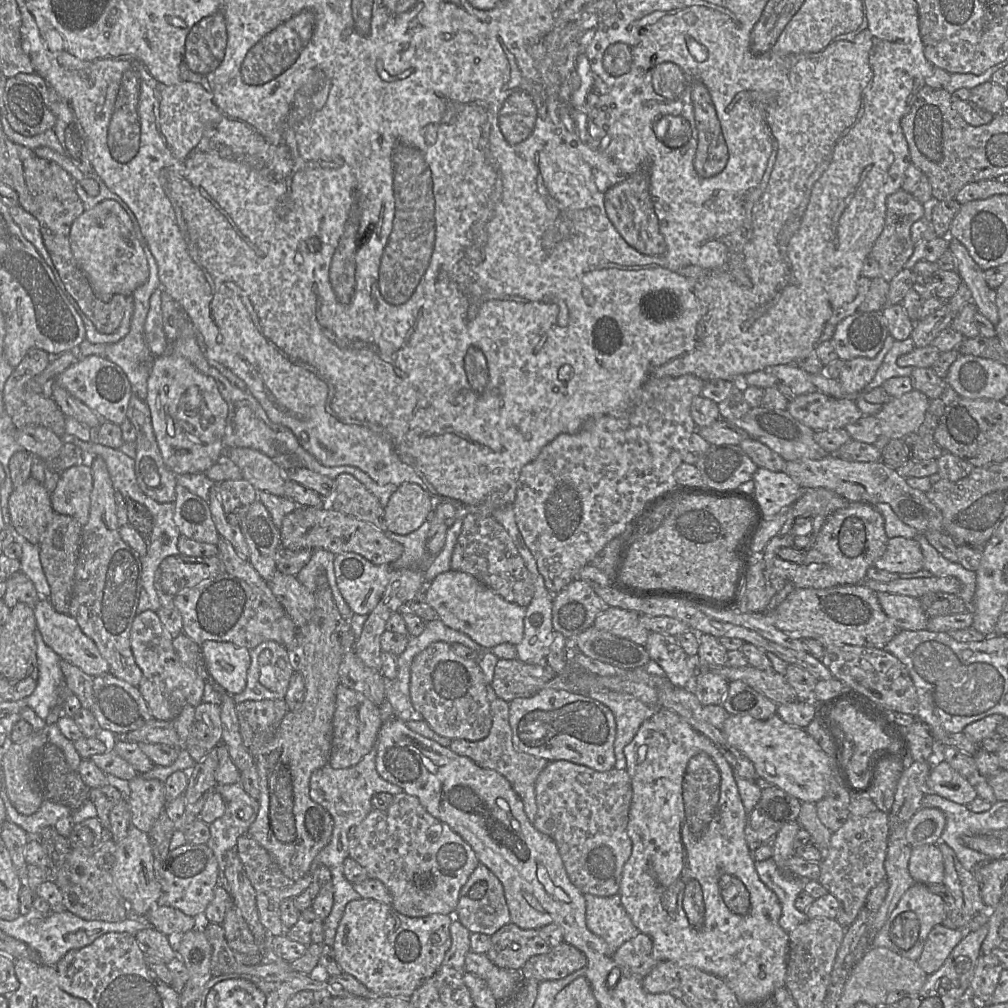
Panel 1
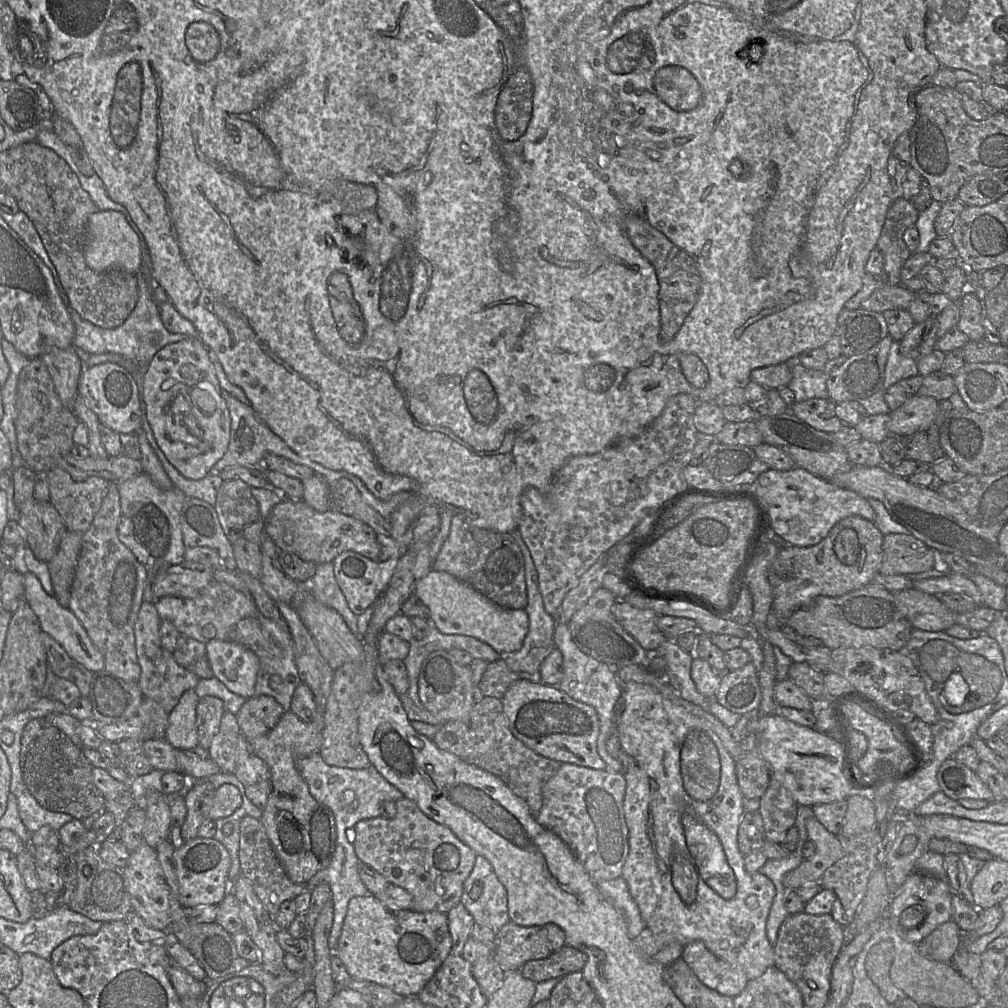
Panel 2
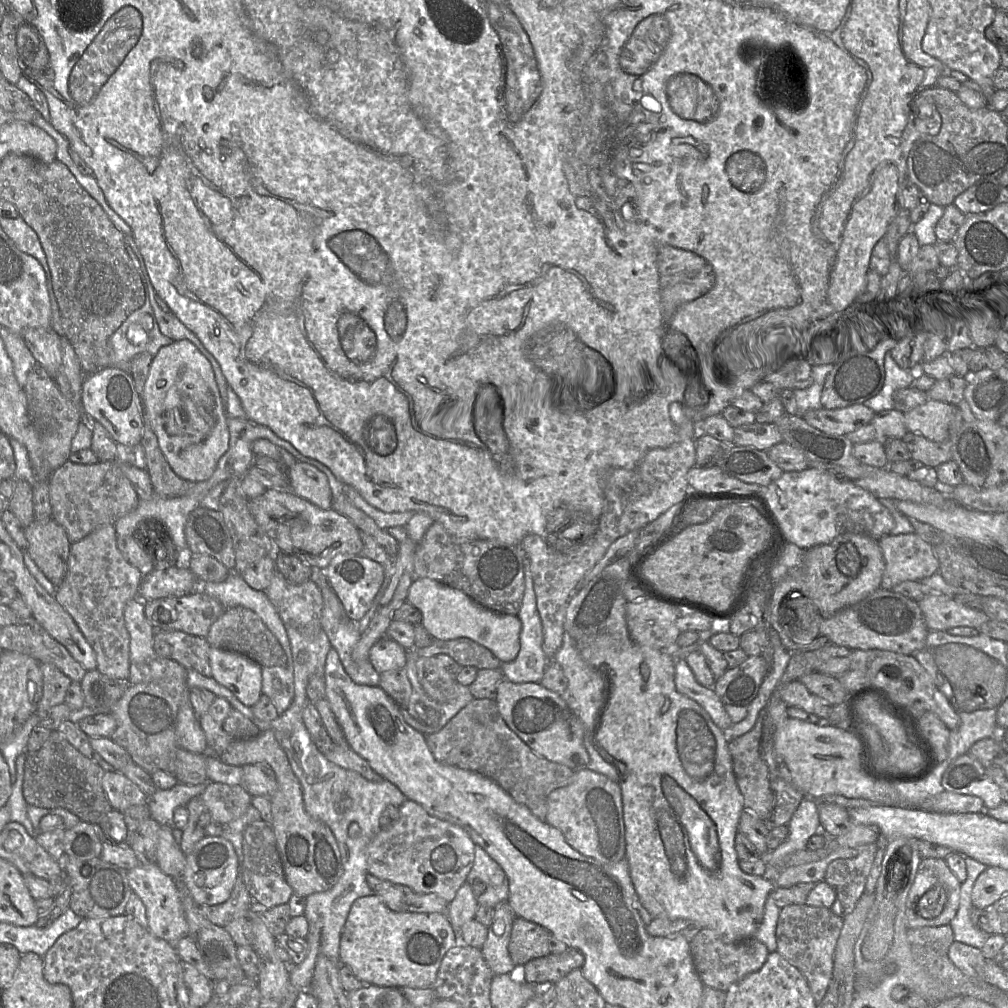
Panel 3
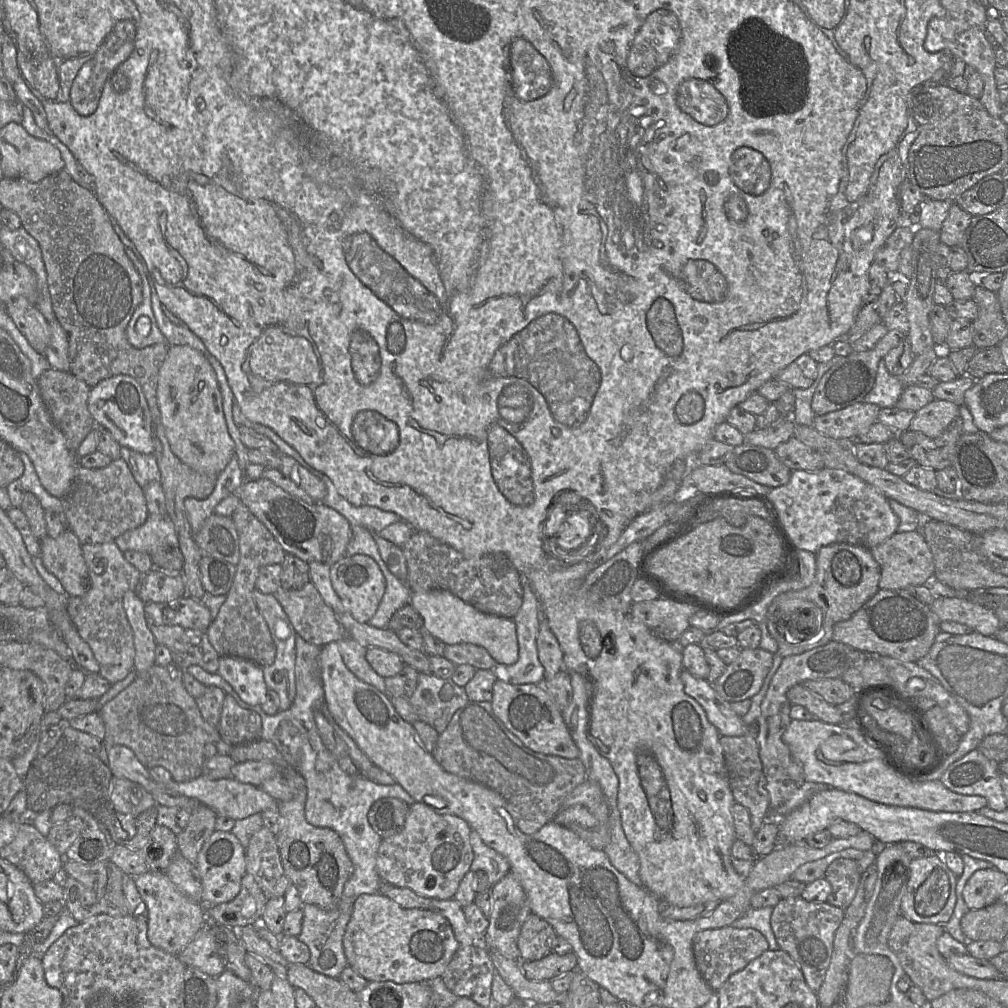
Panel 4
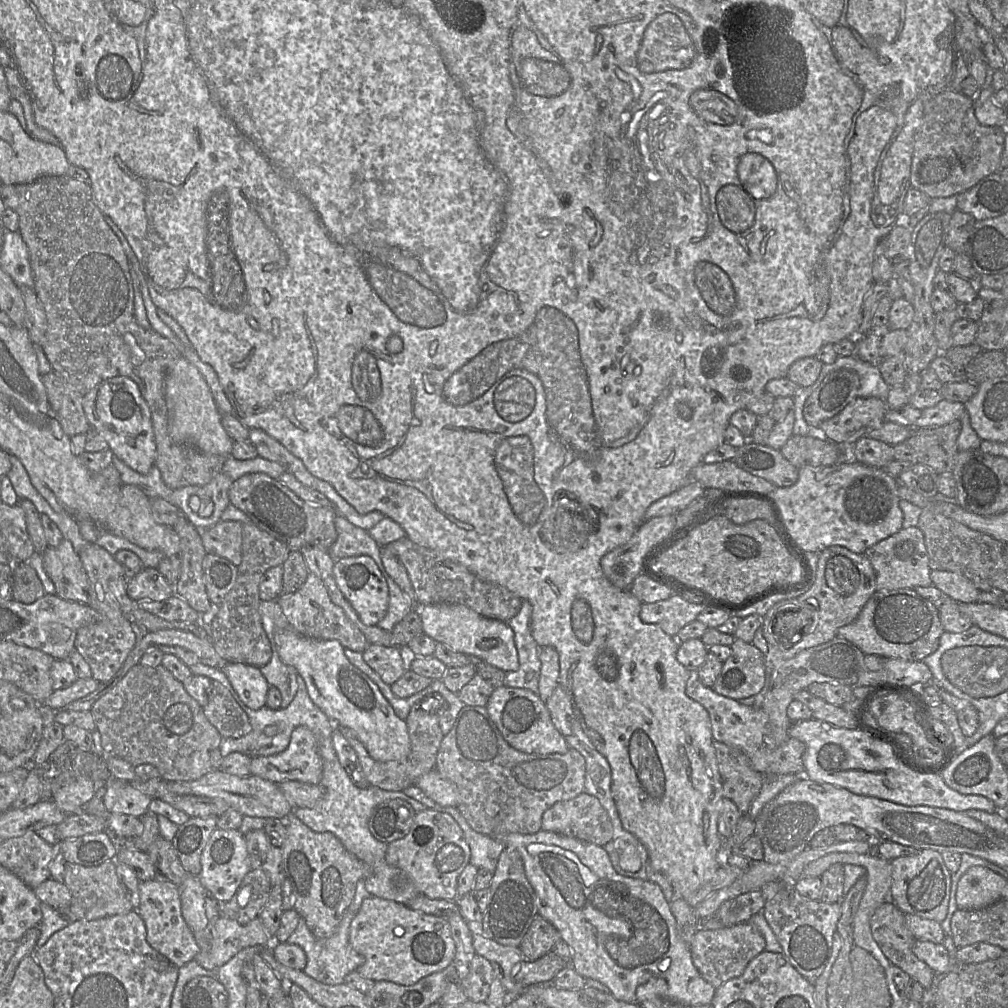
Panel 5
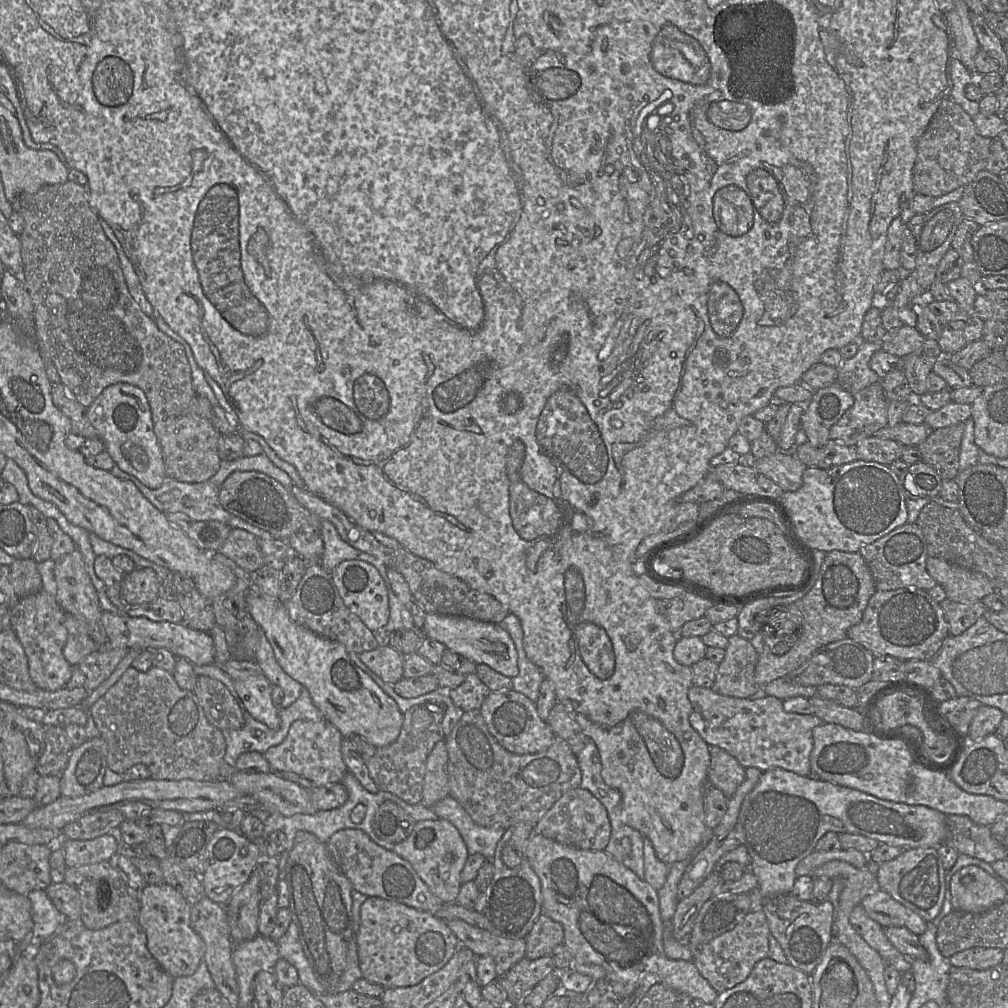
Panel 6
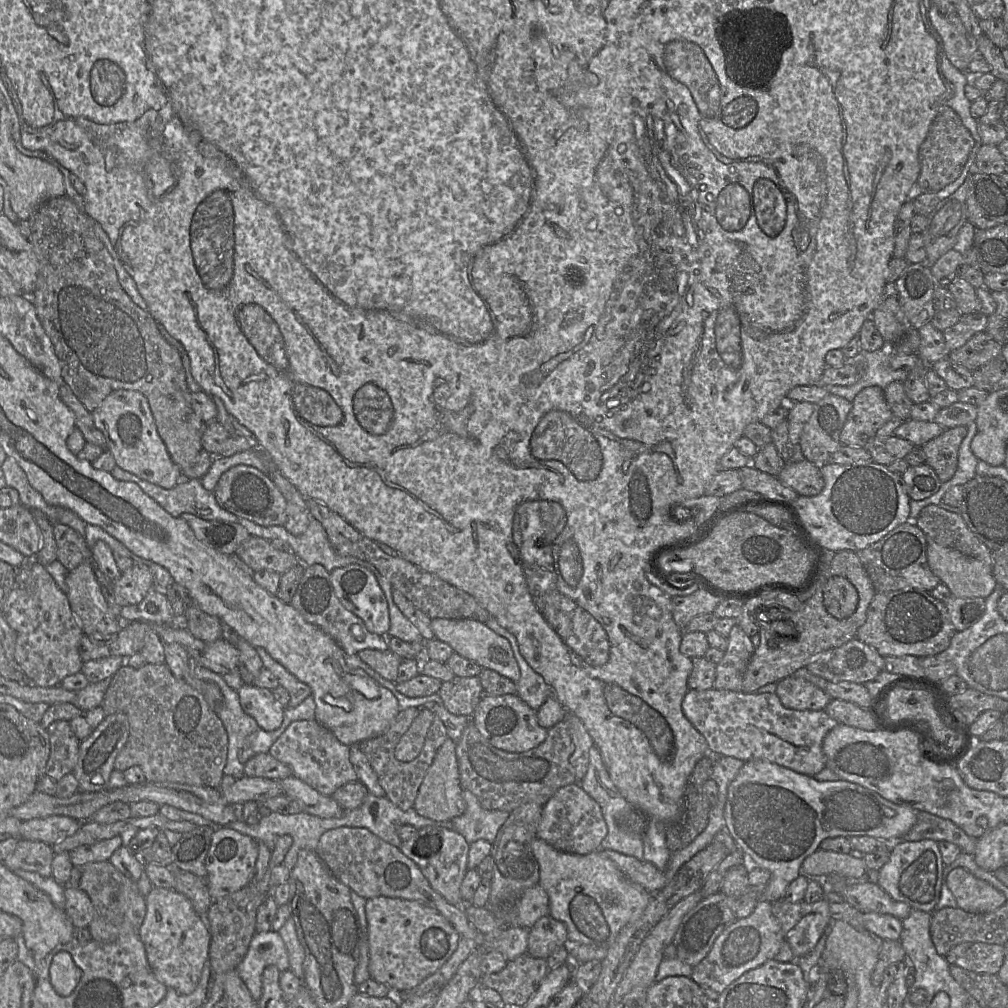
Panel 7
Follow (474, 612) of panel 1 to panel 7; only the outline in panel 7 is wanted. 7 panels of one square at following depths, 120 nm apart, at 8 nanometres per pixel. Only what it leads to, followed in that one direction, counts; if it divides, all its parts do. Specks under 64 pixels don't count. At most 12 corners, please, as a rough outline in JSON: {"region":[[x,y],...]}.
{"region":[[431,619],[434,638],[517,682],[509,641],[473,619]]}

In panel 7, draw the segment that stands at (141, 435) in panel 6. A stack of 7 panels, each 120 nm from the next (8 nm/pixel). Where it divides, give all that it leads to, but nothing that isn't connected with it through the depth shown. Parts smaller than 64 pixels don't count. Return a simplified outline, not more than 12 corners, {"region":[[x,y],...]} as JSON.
{"region":[[142,393],[92,411],[116,466],[165,489],[183,479]]}

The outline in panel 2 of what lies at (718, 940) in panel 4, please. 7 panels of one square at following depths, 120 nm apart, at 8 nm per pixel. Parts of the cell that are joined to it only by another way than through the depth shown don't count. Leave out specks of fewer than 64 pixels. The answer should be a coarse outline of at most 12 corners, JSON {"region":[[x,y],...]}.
{"region":[[700,940],[681,958],[704,985],[734,998],[749,981]]}

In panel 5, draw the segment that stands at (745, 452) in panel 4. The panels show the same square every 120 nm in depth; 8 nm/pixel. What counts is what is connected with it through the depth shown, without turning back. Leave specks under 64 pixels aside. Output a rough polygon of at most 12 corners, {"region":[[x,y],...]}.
{"region":[[750,440],[732,461],[777,487],[790,487],[799,468],[780,449]]}

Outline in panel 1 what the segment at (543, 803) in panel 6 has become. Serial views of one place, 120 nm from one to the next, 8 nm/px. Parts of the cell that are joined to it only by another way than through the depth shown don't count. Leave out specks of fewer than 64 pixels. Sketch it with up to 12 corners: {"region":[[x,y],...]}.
{"region":[[490,701],[492,725],[448,747],[503,775],[533,824],[535,783],[549,761],[515,747],[509,703]]}

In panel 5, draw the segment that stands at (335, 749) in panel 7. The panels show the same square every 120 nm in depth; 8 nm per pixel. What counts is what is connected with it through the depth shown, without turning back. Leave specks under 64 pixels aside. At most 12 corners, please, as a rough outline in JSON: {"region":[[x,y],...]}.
{"region":[[304,726],[286,750],[253,756],[250,775],[319,784],[316,739]]}

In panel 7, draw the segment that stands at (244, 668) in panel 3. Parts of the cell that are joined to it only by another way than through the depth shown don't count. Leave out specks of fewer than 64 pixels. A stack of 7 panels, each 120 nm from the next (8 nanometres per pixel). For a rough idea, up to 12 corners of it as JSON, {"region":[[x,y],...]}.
{"region":[[243,684],[243,710],[266,731],[283,723],[285,708],[272,690]]}

